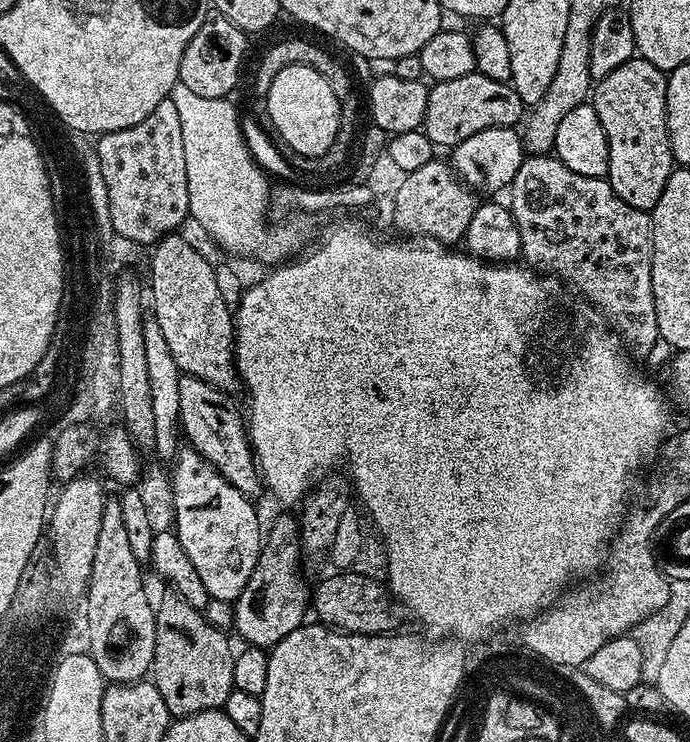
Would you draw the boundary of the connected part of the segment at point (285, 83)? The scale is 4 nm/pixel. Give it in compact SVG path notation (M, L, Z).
M292 64L286 70L278 70L270 90L266 94L268 100L268 117L271 124L277 127L279 139L285 140L288 146L296 148L297 157L323 157L327 151L334 146L338 134L338 118L336 118L336 107L338 101L334 90L326 82L326 78L305 64Z

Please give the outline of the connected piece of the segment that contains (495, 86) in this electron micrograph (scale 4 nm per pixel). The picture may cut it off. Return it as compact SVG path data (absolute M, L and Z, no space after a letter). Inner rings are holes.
M474 71L462 78L441 80L429 87L422 131L433 145L451 150L458 142L470 138L470 134L478 134L478 130L519 125L525 112L526 105L522 98L518 98L511 83L486 78L481 72Z

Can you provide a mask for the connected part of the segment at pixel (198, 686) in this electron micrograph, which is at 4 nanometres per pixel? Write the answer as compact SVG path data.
M168 590L161 598L160 604L155 605L156 609L156 629L154 630L154 658L152 659L152 671L150 673L150 683L158 690L158 694L162 694L162 702L166 702L166 710L169 717L179 718L181 716L189 716L190 714L198 714L206 710L214 710L215 708L223 709L226 698L230 698L234 682L234 662L236 657L234 655L234 648L228 645L229 637L225 633L219 632L213 624L208 623L208 619L204 617L203 611L194 606L190 606L190 602L186 602L186 598L182 598L178 593Z

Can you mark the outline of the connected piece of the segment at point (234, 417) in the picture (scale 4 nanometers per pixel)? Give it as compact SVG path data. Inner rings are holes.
M181 375L178 382L178 410L180 411L180 427L187 443L196 451L204 455L218 470L226 482L230 482L239 492L245 496L255 497L256 491L261 491L262 481L260 479L260 470L256 463L256 455L252 453L252 441L248 439L248 429L246 427L245 417L236 409L236 404L232 401L233 397L220 388L215 388L210 382L206 382L200 376Z

